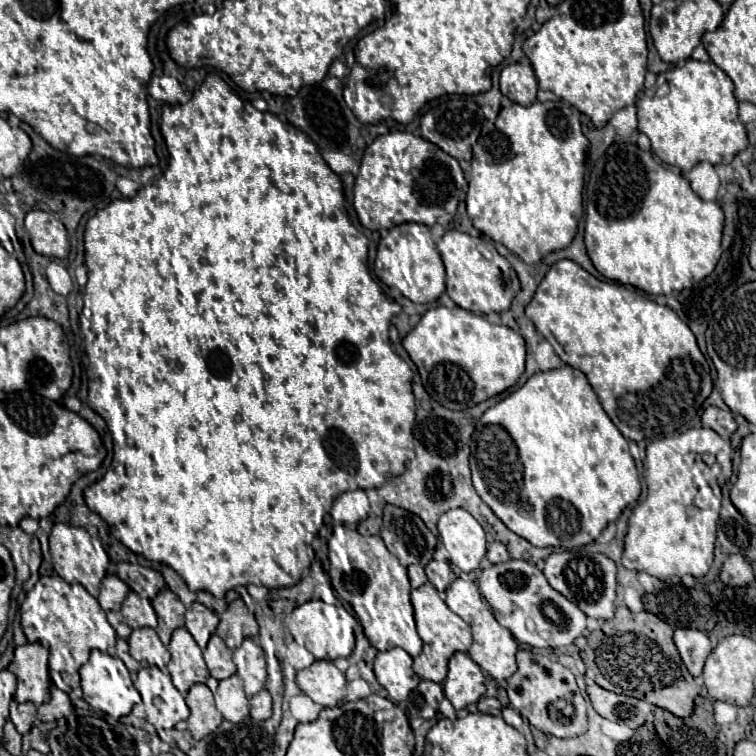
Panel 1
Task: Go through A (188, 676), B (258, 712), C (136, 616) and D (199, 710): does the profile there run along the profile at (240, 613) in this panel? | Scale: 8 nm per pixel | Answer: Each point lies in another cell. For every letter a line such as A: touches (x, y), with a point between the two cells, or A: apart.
A: apart
B: apart
C: apart
D: apart

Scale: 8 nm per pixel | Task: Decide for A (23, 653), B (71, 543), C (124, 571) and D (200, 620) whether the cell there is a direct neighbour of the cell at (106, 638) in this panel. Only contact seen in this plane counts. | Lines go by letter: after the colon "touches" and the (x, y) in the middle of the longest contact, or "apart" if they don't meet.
A: touches (48, 656)
B: touches (75, 583)
C: apart
D: apart

